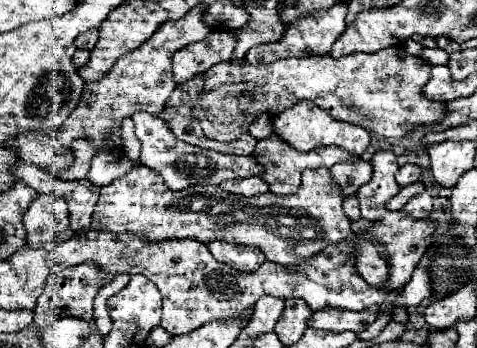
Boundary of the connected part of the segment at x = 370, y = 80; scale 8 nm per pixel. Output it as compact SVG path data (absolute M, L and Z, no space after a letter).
M388 47L376 53L352 53L344 59L334 59L330 55L324 57L302 57L302 59L280 59L266 65L250 65L246 59L238 59L232 63L218 63L216 67L208 69L208 79L204 83L204 91L196 103L196 117L202 121L204 133L210 139L216 141L230 141L236 139L240 131L246 131L252 123L254 115L258 113L270 113L276 115L296 103L298 99L308 99L328 111L334 119L356 123L360 127L366 127L372 133L378 133L382 137L404 137L406 131L410 131L414 125L428 125L438 123L446 107L444 103L424 99L422 87L428 81L430 65L406 53L404 47Z

